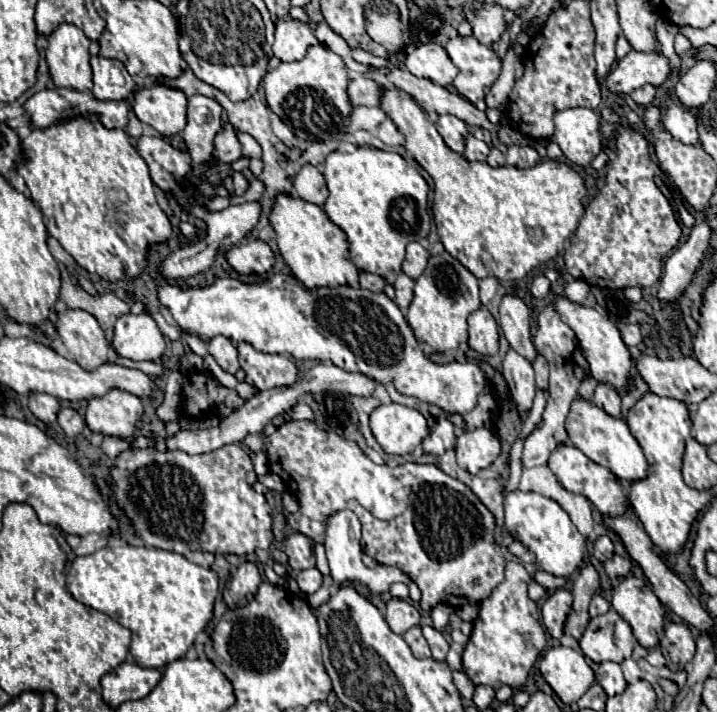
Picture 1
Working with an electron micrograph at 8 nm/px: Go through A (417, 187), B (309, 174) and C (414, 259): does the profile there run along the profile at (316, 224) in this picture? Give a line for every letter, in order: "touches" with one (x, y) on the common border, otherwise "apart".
A: touches (344, 235)
B: touches (307, 201)
C: apart

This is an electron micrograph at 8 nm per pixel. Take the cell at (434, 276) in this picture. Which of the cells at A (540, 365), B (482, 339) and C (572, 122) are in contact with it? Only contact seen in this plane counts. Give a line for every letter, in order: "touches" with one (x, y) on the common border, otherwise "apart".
A: apart
B: touches (467, 323)
C: apart

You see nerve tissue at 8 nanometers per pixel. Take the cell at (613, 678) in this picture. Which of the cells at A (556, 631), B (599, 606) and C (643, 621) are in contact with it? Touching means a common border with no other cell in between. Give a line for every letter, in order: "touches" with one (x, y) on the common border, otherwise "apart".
A: apart
B: apart
C: apart

